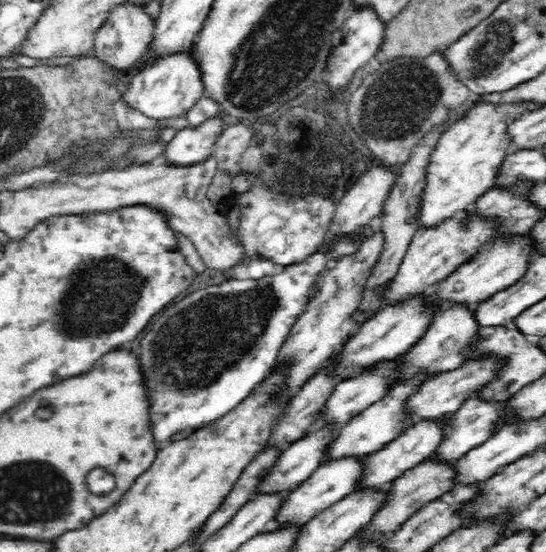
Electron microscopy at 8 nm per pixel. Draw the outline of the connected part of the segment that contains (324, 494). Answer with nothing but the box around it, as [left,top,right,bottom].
[266,457,362,531]

